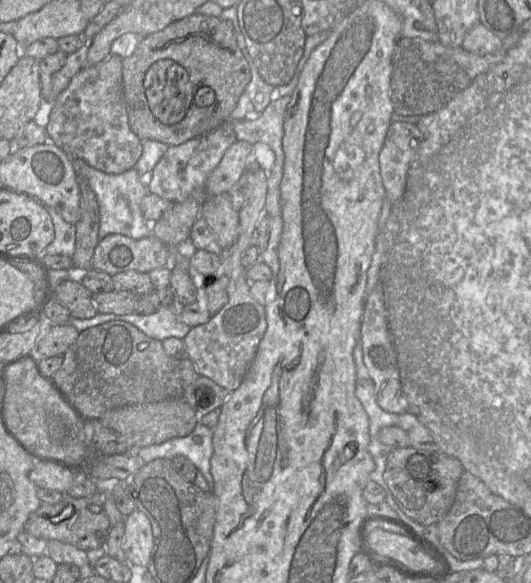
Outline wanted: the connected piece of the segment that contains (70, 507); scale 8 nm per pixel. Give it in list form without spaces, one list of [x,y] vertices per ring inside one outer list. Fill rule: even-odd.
[[[99,491],[83,498],[65,495],[58,503],[42,503],[36,511],[30,514],[24,530],[36,538],[48,541],[58,540],[84,551],[104,546],[111,528],[110,520],[104,509],[105,492]]]

